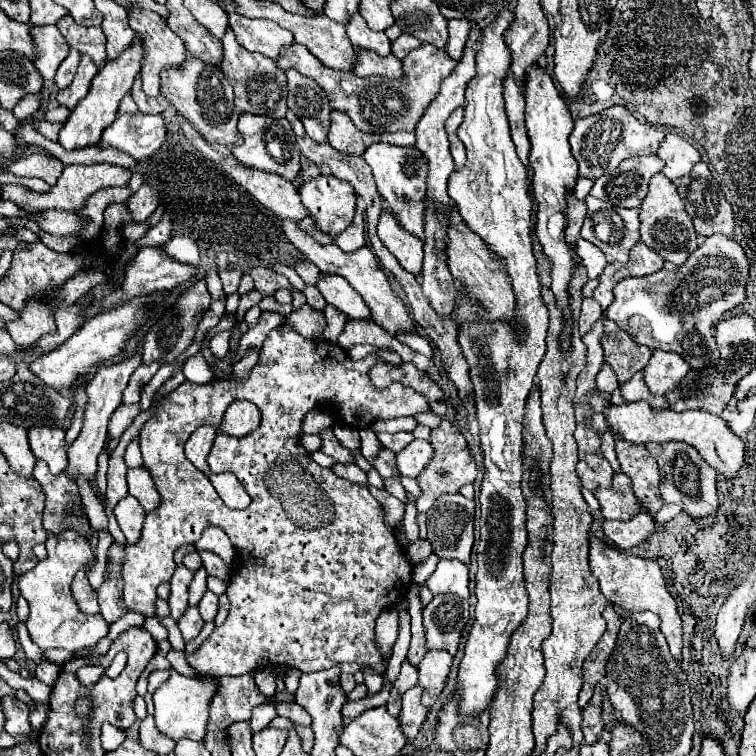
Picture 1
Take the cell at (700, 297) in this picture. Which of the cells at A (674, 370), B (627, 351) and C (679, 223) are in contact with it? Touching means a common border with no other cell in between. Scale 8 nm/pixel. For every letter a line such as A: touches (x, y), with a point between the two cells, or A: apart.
A: touches (674, 352)
B: touches (628, 334)
C: touches (688, 256)

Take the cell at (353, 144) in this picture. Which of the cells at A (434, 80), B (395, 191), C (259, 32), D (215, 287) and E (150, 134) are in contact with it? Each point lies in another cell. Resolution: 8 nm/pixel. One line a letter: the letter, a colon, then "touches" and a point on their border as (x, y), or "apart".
A: touches (355, 124)
B: touches (370, 145)
C: apart
D: apart
E: apart

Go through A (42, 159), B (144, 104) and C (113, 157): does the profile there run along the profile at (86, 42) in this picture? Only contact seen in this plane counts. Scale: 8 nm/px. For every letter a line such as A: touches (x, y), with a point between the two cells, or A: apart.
A: apart
B: apart
C: apart

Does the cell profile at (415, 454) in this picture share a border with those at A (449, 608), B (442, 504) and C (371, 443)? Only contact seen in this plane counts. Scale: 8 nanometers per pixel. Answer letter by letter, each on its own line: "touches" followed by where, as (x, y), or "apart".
A: apart
B: apart
C: apart

